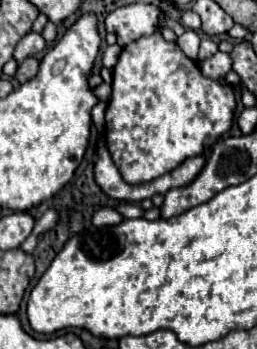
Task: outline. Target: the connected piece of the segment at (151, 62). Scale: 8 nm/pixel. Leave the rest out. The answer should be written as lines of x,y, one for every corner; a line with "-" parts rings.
158,32
130,42
122,50
112,76
112,100
108,102
106,110
106,140
108,152
128,184
152,182
154,178
174,170
186,158
202,154
214,138
222,136
232,126
236,108
234,90
204,78
198,64
186,58
178,44
166,42

